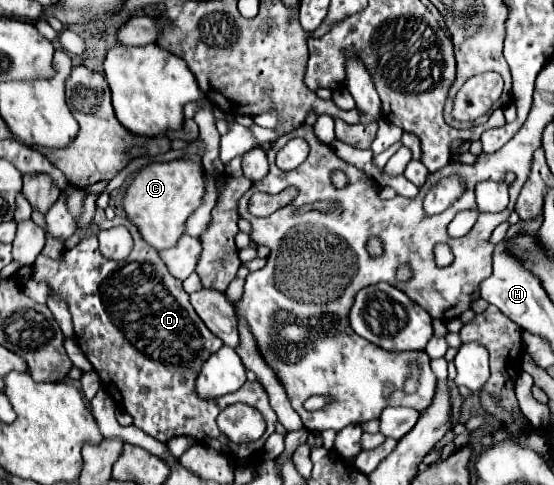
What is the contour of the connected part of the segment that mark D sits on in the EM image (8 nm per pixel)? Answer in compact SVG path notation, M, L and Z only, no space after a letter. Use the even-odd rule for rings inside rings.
M95 209L91 227L109 229L115 225L125 225L133 235L135 247L127 259L105 259L99 253L97 237L91 235L83 237L71 251L65 251L63 261L37 257L33 277L47 281L51 291L69 303L79 349L91 361L113 401L117 401L119 407L123 405L123 409L133 417L135 427L161 443L167 443L177 435L189 435L203 445L215 447L223 455L231 455L233 461L239 461L239 457L255 461L261 455L267 437L275 431L277 421L267 391L261 383L247 380L239 391L225 397L213 401L197 397L195 379L201 363L223 343L193 311L181 281L167 271L159 253L143 241L139 229L125 217L109 221L103 209ZM235 403L247 403L263 413L267 429L261 439L247 445L235 445L219 431L215 423L217 415Z

